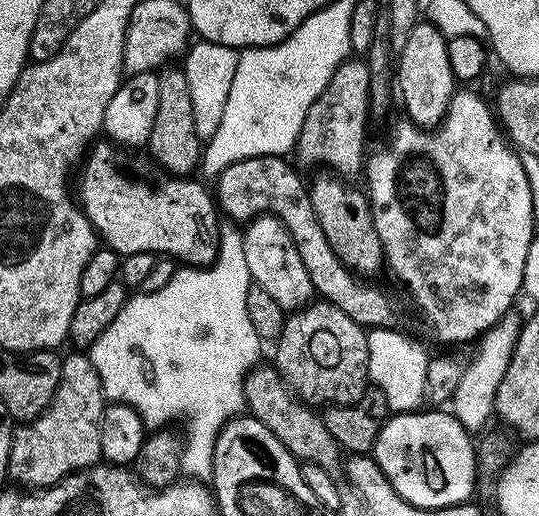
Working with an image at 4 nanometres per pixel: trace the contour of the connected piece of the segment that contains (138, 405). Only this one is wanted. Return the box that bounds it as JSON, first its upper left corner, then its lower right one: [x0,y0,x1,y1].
[89,223,264,479]

